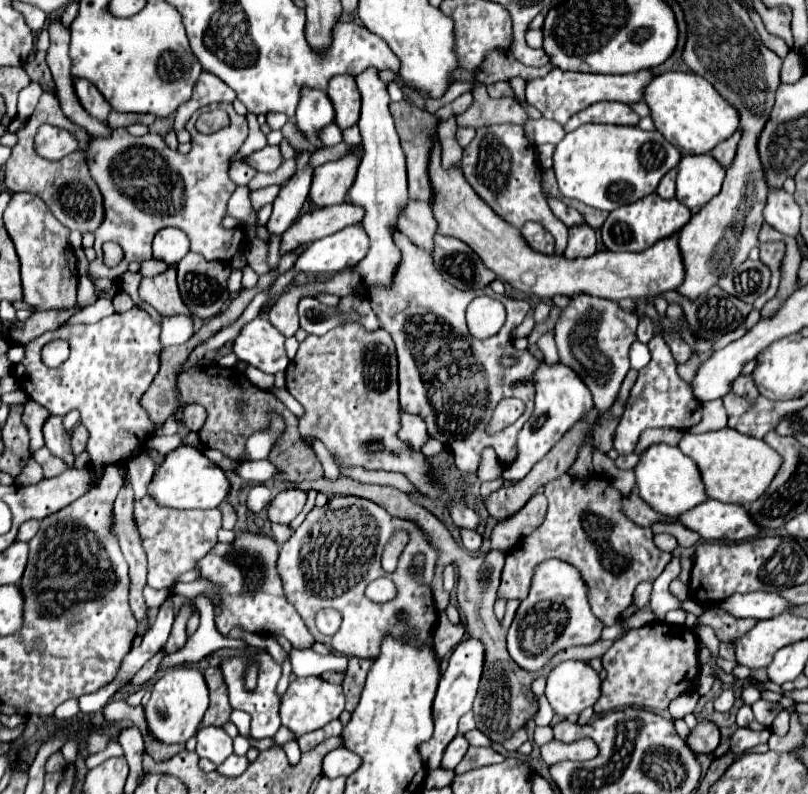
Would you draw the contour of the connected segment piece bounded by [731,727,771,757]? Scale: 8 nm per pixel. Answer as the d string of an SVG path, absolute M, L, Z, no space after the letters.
M737 729L731 737L731 751L735 757L739 757L745 749L755 747L759 743L767 743L771 737L771 729L763 729L763 731L751 731L751 729Z

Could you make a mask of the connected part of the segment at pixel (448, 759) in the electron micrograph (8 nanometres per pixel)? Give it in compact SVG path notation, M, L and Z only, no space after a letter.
M457 735L453 739L453 743L449 743L449 747L445 749L445 759L441 763L443 769L455 769L459 759L463 759L463 755L467 753L469 749L469 741L463 737L463 735Z

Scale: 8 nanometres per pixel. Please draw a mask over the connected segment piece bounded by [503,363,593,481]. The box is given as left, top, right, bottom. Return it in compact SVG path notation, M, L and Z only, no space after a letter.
M545 365L541 369L535 371L533 375L533 381L535 383L535 411L533 411L533 417L531 417L531 423L527 421L525 427L521 429L521 435L519 435L519 457L517 457L517 463L513 463L511 467L505 469L503 473L503 479L509 479L509 481L521 481L529 469L541 461L549 449L577 423L581 421L591 409L593 409L593 399L589 395L589 389L581 383L581 379L577 377L577 373L565 365Z

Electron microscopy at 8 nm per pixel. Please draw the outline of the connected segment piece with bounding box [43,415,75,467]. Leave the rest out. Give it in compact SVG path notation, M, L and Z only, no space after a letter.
M49 415L49 419L43 425L43 435L45 435L45 445L49 451L53 451L53 455L63 457L71 467L75 457L69 451L69 435L63 427L63 419L61 415Z

